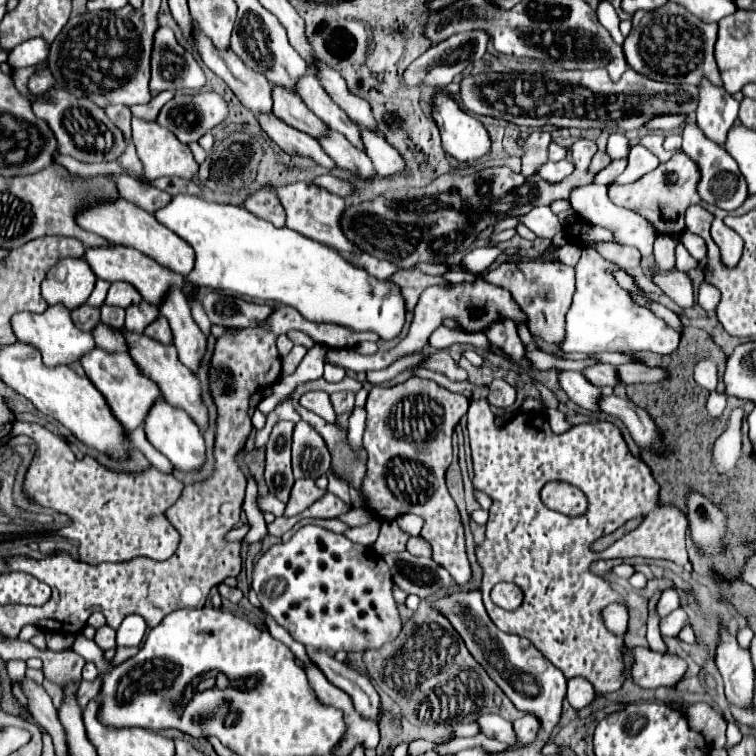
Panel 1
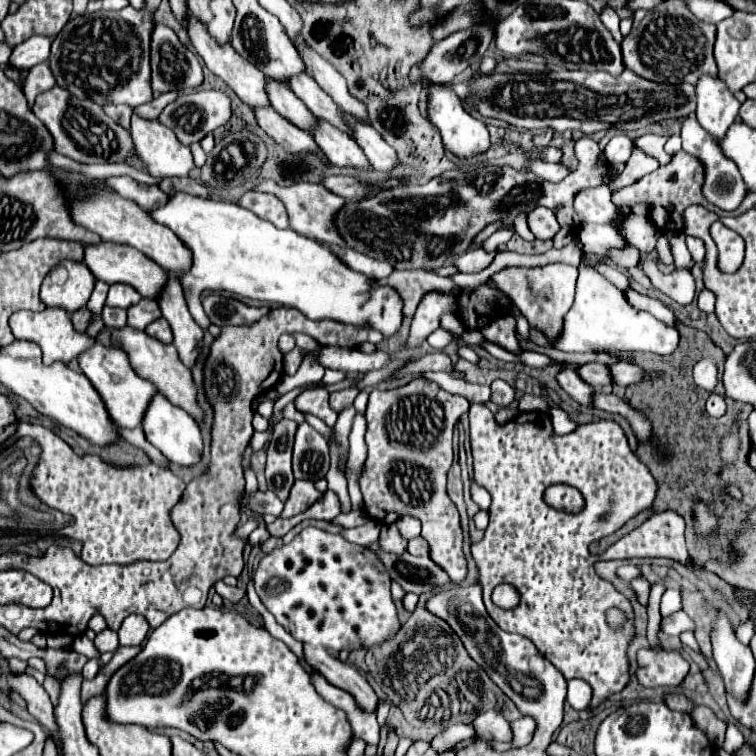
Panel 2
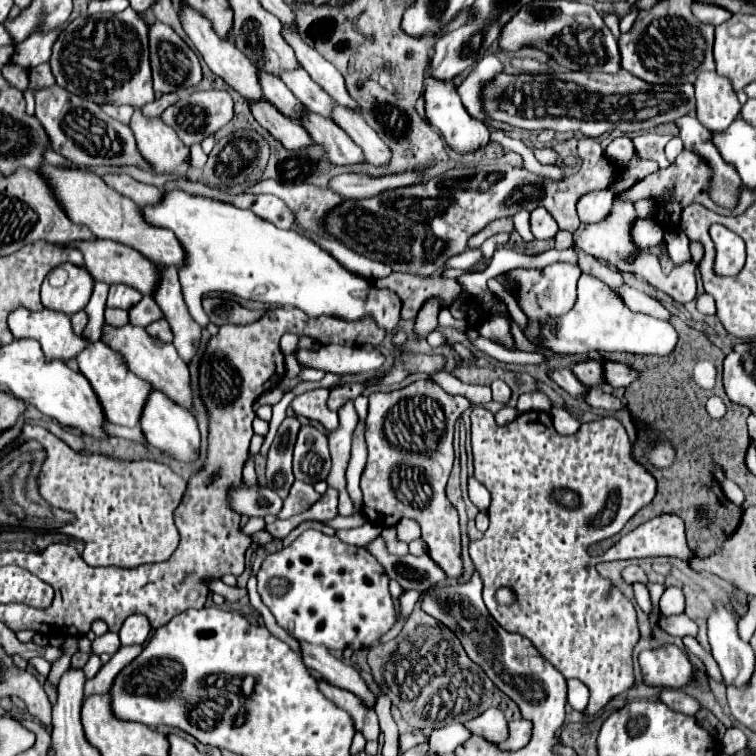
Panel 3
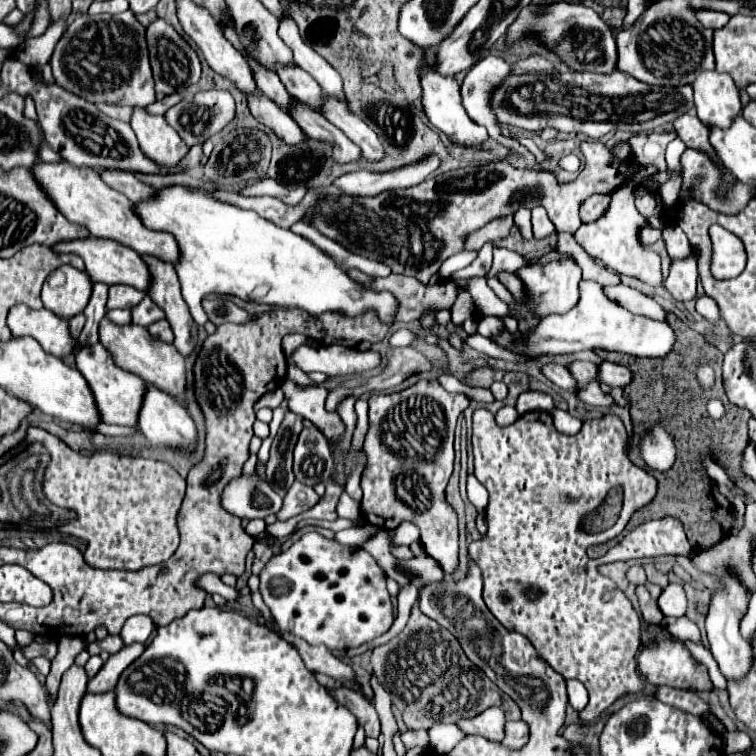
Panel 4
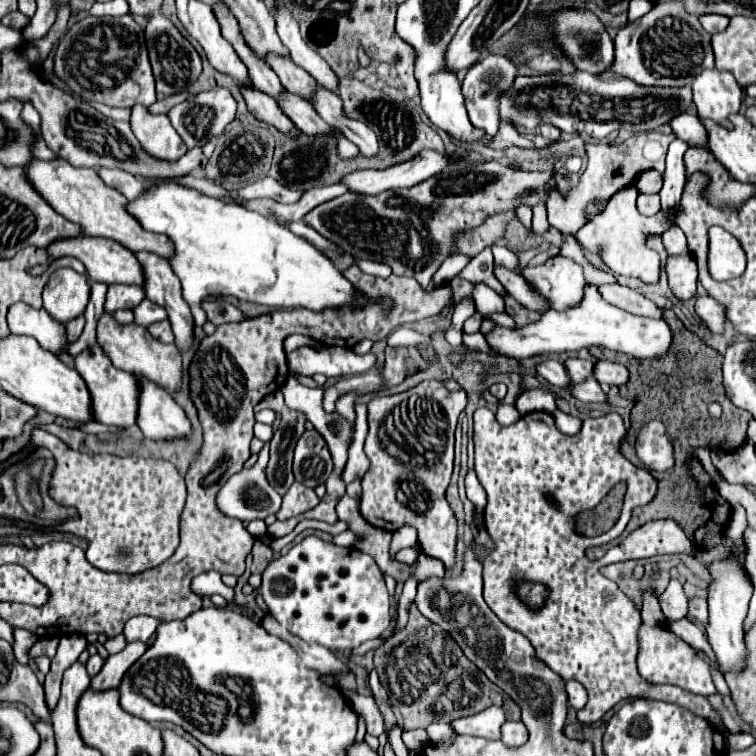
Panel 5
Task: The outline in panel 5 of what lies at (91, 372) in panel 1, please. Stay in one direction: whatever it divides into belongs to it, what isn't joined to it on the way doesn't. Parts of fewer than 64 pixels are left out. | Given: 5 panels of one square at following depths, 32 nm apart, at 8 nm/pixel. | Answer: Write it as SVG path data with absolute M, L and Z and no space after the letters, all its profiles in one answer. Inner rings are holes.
M90 346L82 354L78 354L74 358L74 368L90 390L90 402L92 402L96 422L102 422L106 426L118 426L118 428L128 428L136 422L138 380L134 374L114 368L110 358L102 352L100 346Z

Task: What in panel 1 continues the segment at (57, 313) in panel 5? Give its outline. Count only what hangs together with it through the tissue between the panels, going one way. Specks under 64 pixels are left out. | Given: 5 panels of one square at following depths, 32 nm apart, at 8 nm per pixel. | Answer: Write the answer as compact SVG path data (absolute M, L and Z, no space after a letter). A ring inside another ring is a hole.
M64 258L60 264L68 270L66 280L58 282L52 272L48 272L46 280L42 282L42 298L48 302L48 306L62 304L68 310L74 310L88 300L96 278L84 258Z

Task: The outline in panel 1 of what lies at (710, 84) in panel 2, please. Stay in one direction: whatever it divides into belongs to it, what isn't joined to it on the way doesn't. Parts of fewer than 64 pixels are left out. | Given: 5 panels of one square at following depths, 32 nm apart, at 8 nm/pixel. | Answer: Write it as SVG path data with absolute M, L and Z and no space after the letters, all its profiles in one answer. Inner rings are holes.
M702 80L698 86L698 126L702 132L722 146L726 132L738 118L740 102L724 90L724 86L714 86L710 80Z

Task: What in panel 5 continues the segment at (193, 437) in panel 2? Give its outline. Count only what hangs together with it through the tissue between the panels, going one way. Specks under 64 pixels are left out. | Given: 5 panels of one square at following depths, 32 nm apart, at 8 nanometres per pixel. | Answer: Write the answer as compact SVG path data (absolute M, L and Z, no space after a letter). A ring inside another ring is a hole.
M136 376L140 386L140 404L136 424L150 440L182 438L190 434L190 420L172 396L156 382Z

